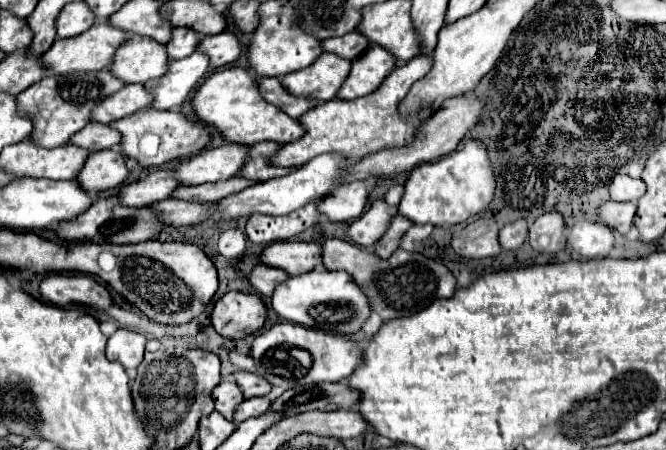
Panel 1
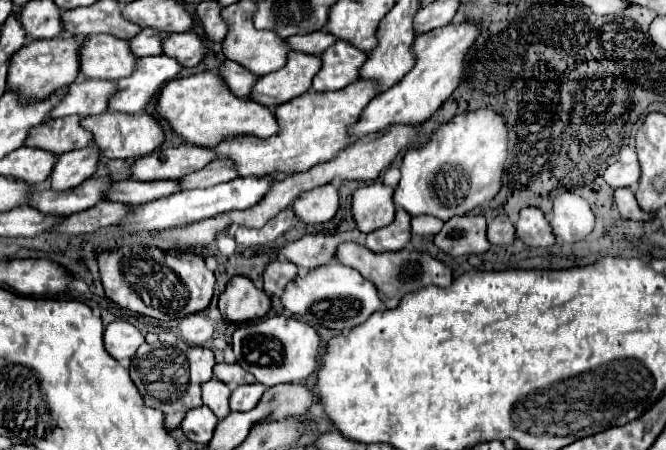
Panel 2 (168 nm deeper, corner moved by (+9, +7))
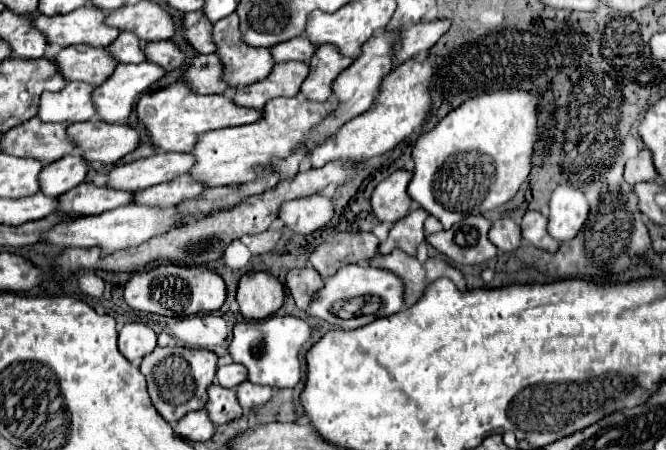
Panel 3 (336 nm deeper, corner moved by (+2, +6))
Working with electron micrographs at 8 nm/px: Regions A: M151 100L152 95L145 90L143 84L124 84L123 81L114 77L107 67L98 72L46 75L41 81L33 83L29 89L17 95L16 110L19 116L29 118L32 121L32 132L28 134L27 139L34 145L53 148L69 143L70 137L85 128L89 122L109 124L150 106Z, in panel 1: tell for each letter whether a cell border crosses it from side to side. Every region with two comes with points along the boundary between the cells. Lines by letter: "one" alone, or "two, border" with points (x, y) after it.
A: two, border (124, 84), (115, 92), (104, 97), (91, 109), (91, 121)

